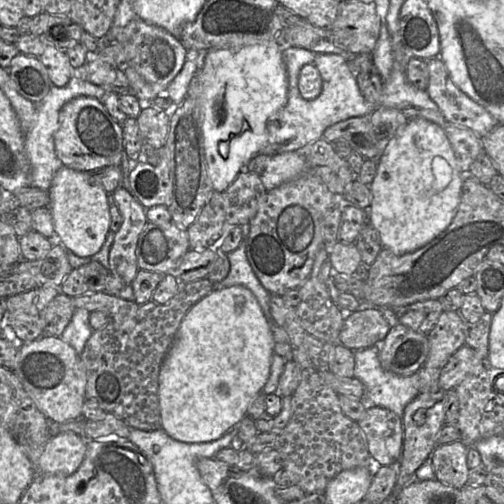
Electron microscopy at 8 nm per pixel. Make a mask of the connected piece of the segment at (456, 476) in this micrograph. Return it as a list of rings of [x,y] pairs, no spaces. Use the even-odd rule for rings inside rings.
[[[460,440],[436,447],[431,454],[435,479],[459,490],[466,486],[469,474],[467,450],[468,446]]]

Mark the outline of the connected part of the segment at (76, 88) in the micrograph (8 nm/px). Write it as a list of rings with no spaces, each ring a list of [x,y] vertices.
[[[77,75],[70,78],[63,87],[51,86],[43,100],[36,104],[38,117],[34,126],[25,132],[25,151],[31,166],[31,186],[48,191],[55,173],[64,166],[57,157],[54,145],[54,135],[59,128],[59,115],[62,107],[70,100],[79,96],[89,96],[101,100],[105,95],[103,87],[92,84]]]

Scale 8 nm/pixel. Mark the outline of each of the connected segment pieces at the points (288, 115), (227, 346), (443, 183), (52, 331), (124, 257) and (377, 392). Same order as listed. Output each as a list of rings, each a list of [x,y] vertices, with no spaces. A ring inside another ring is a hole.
[[[298,47],[281,48],[288,75],[288,98],[284,107],[267,122],[268,139],[261,154],[272,156],[277,153],[298,151],[321,139],[328,127],[352,117],[370,116],[376,109],[365,100],[344,55],[316,53]],[[307,64],[314,64],[318,68],[323,81],[322,93],[311,101],[304,99],[298,88],[300,71]]]
[[[241,285],[213,290],[184,316],[159,373],[161,430],[172,439],[192,444],[218,440],[246,415],[252,400],[262,392],[270,375],[274,341],[256,297]]]
[[[423,118],[409,119],[380,155],[377,173],[370,185],[372,200],[367,209],[368,221],[378,232],[382,247],[398,256],[412,253],[445,231],[457,212],[464,175],[444,128]]]
[[[64,293],[57,295],[41,312],[44,334],[60,337],[76,310],[72,298]]]
[[[121,186],[112,195],[123,220],[109,252],[109,271],[120,276],[129,285],[139,270],[137,245],[139,236],[148,223],[146,208]]]
[[[379,345],[354,351],[354,377],[365,387],[368,406],[388,409],[402,418],[405,407],[420,393],[419,373],[401,377],[382,368]]]

